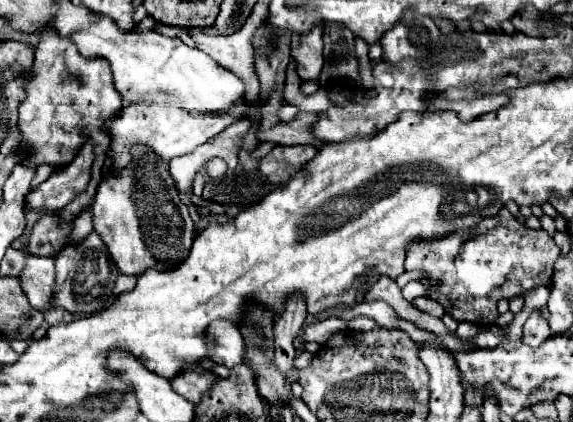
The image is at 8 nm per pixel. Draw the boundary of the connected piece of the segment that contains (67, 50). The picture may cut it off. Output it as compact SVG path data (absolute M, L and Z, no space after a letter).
M53 24L41 32L41 42L35 48L33 76L25 86L25 100L19 106L19 130L23 132L23 142L29 144L33 154L27 158L27 164L39 166L43 162L65 166L81 150L87 138L95 142L95 164L91 184L85 194L77 198L77 204L69 204L61 214L67 220L73 220L81 208L87 208L93 202L99 182L103 180L105 150L109 148L109 136L103 132L105 122L121 114L121 94L113 86L113 74L107 60L95 58L87 60L79 54L71 38L61 36Z

